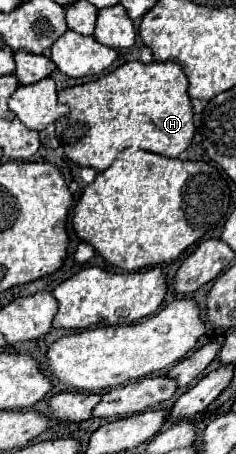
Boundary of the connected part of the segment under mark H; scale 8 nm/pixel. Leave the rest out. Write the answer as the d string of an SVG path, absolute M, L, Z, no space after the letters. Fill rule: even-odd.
M130 61L96 81L58 93L58 101L70 107L68 117L58 119L56 125L66 157L96 171L108 169L114 157L128 147L178 157L192 145L196 131L188 79L174 61Z

